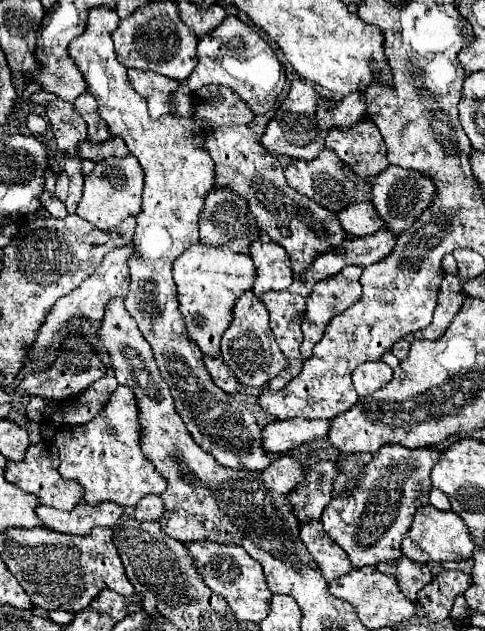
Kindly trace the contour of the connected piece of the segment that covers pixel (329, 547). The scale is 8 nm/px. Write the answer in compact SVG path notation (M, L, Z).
M309 519L309 523L303 523L303 527L301 527L303 543L309 547L313 559L317 561L327 583L331 583L333 579L353 571L353 565L351 565L347 553L337 543L329 541L323 533L325 533L325 529L319 519Z

